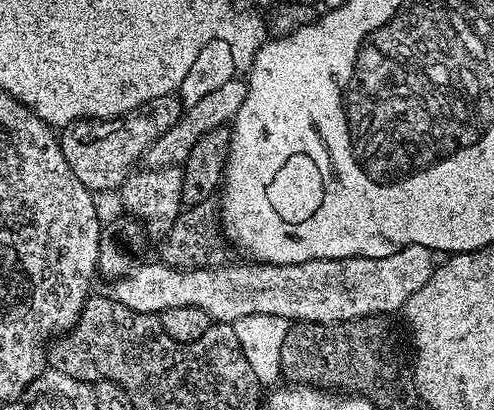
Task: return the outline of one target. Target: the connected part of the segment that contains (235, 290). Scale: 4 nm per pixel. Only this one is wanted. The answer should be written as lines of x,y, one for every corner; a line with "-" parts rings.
405,246
385,258
365,258
354,256
344,260
314,260
300,264
257,264
242,262
216,266
214,268
170,268
162,262
140,263
126,276
114,281
113,298
134,312
154,312
170,310
172,306
197,306
205,310
212,321
221,324
234,324
249,314
273,314
289,322
309,324
340,324
346,320
356,320
358,316
382,316
398,313
429,282
436,268
431,259
431,249
425,246

